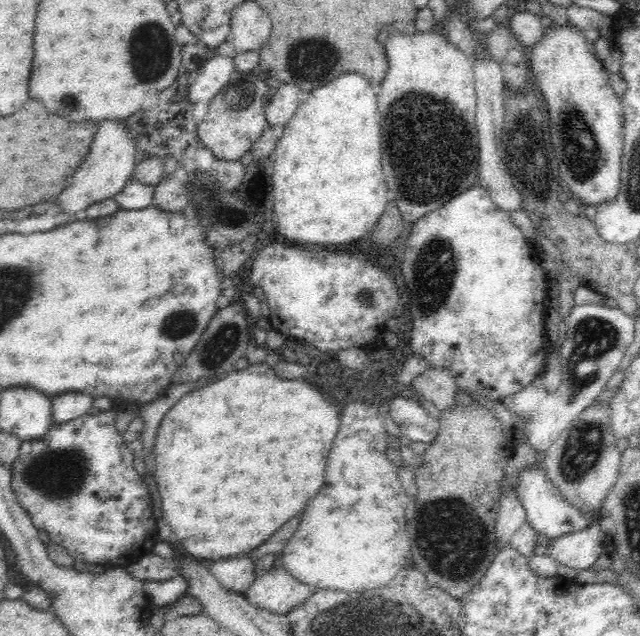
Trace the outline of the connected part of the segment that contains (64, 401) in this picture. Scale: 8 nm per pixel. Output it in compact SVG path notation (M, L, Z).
M78 391L63 392L50 397L54 423L63 423L87 414L93 403L92 395Z

